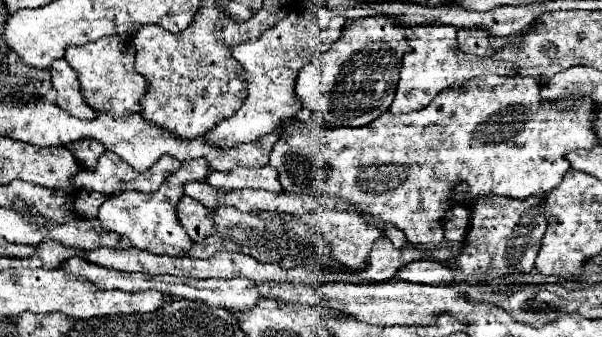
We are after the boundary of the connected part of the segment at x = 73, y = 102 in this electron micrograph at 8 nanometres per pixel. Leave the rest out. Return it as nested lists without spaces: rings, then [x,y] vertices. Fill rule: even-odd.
[[[56,59],[50,67],[52,73],[52,85],[58,91],[56,103],[70,111],[72,115],[90,119],[90,115],[94,115],[94,109],[90,105],[86,105],[82,93],[80,93],[80,83],[76,77],[76,71],[66,63],[66,59]]]

